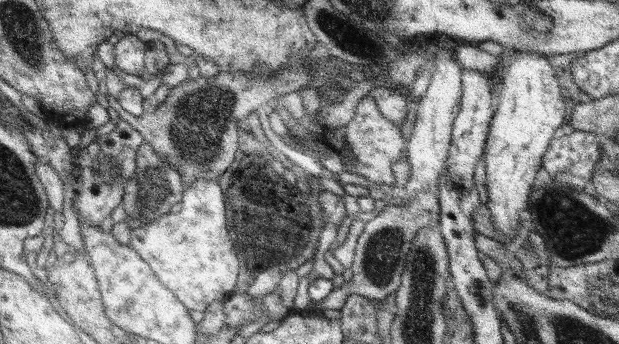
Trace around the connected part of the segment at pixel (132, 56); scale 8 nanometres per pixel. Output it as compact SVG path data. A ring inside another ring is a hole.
M123 34L114 44L113 48L113 65L111 71L118 71L119 73L129 73L129 75L139 76L144 71L144 51L146 45L135 36L135 34Z

